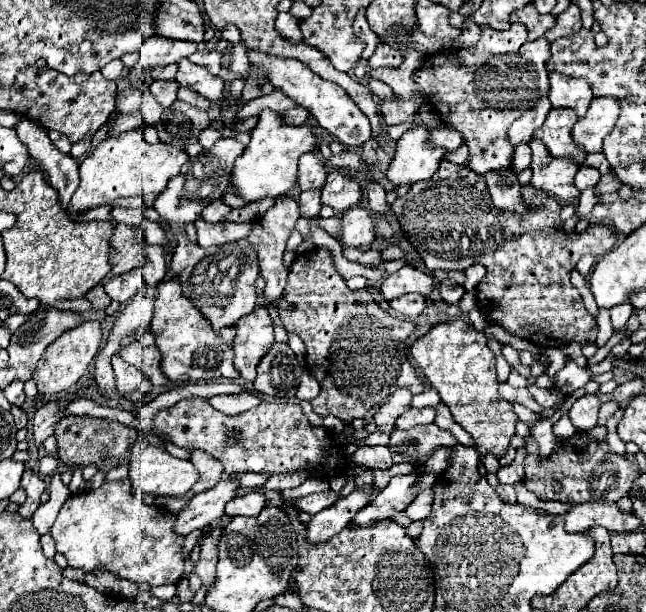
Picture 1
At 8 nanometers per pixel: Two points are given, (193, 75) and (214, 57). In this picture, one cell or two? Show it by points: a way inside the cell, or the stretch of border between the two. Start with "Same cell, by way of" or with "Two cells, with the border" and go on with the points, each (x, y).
Two cells, with the border (189, 58), (194, 64), (207, 68), (210, 74), (213, 74), (214, 76), (218, 75)

